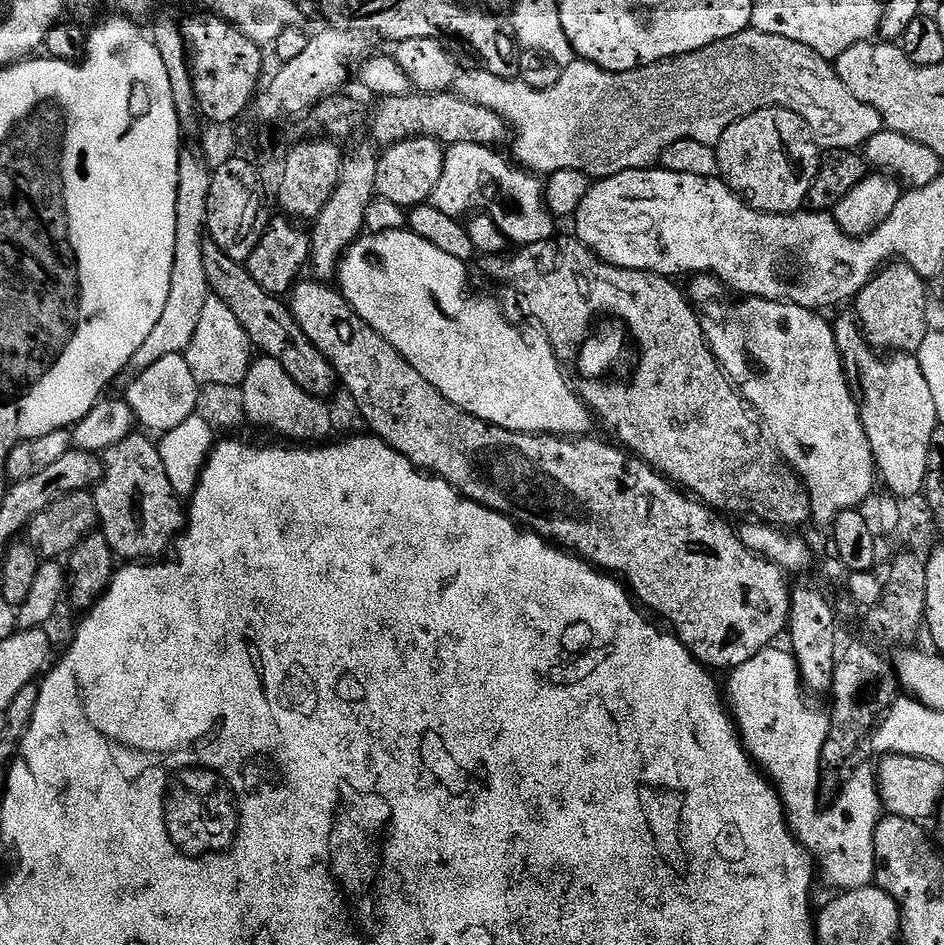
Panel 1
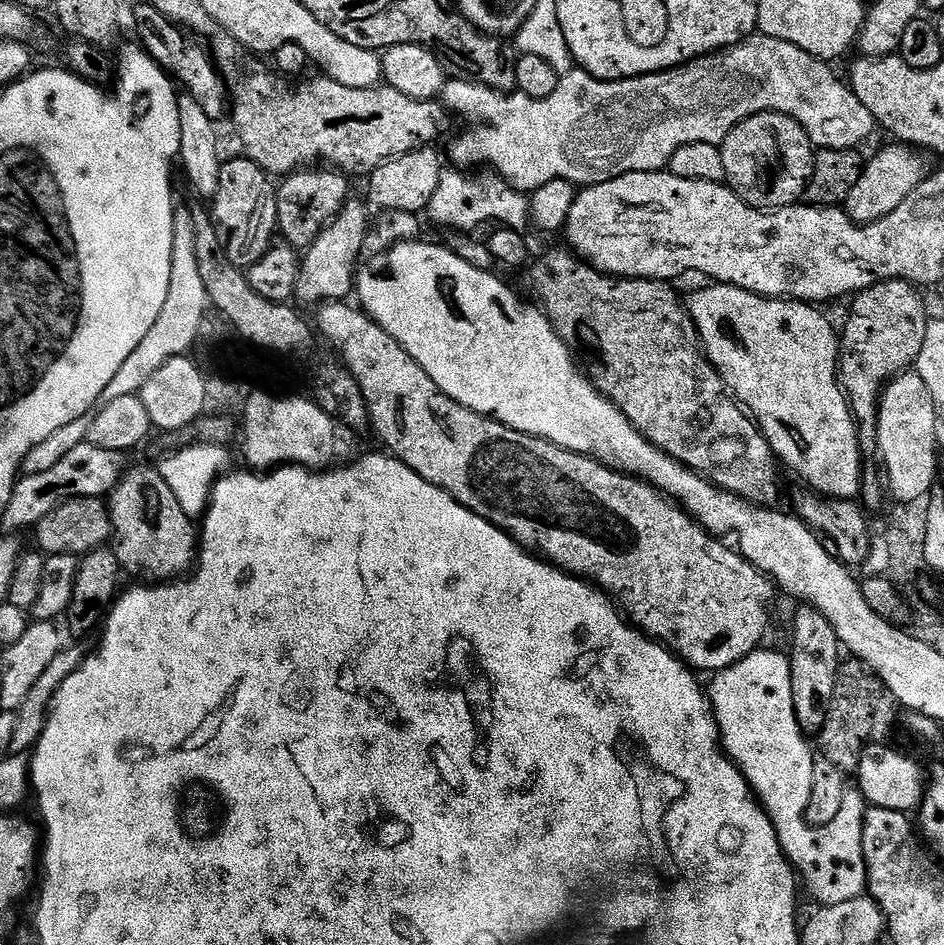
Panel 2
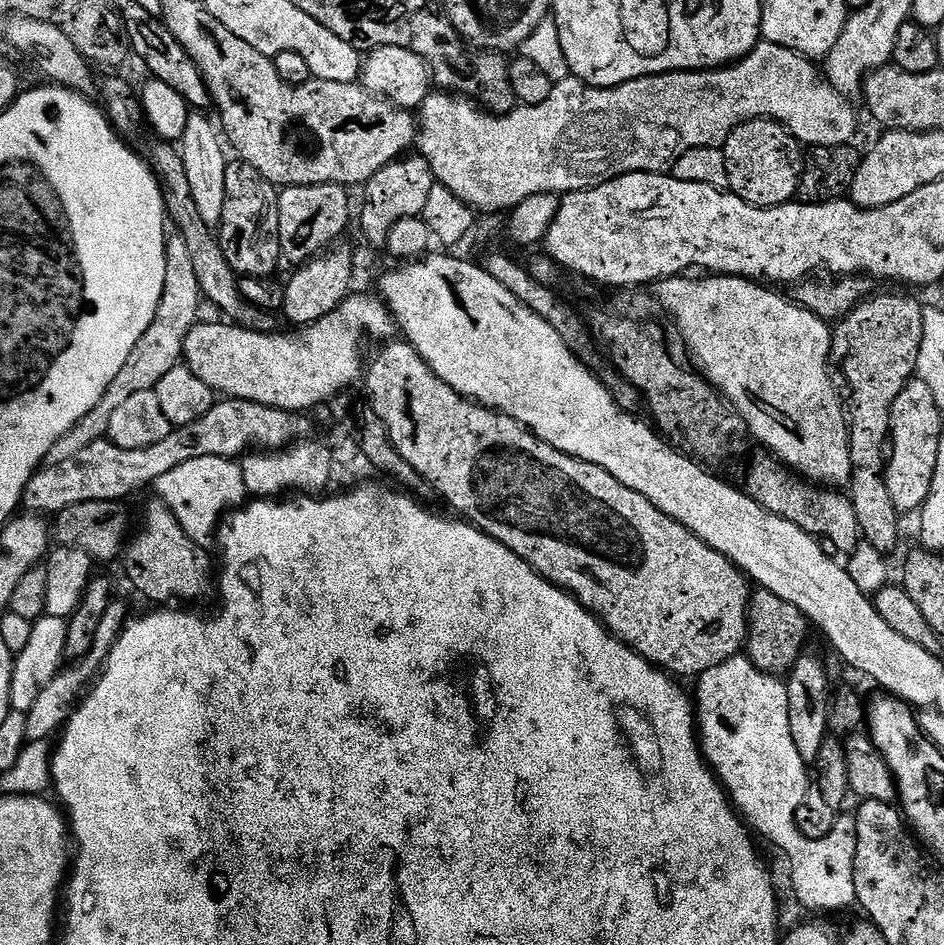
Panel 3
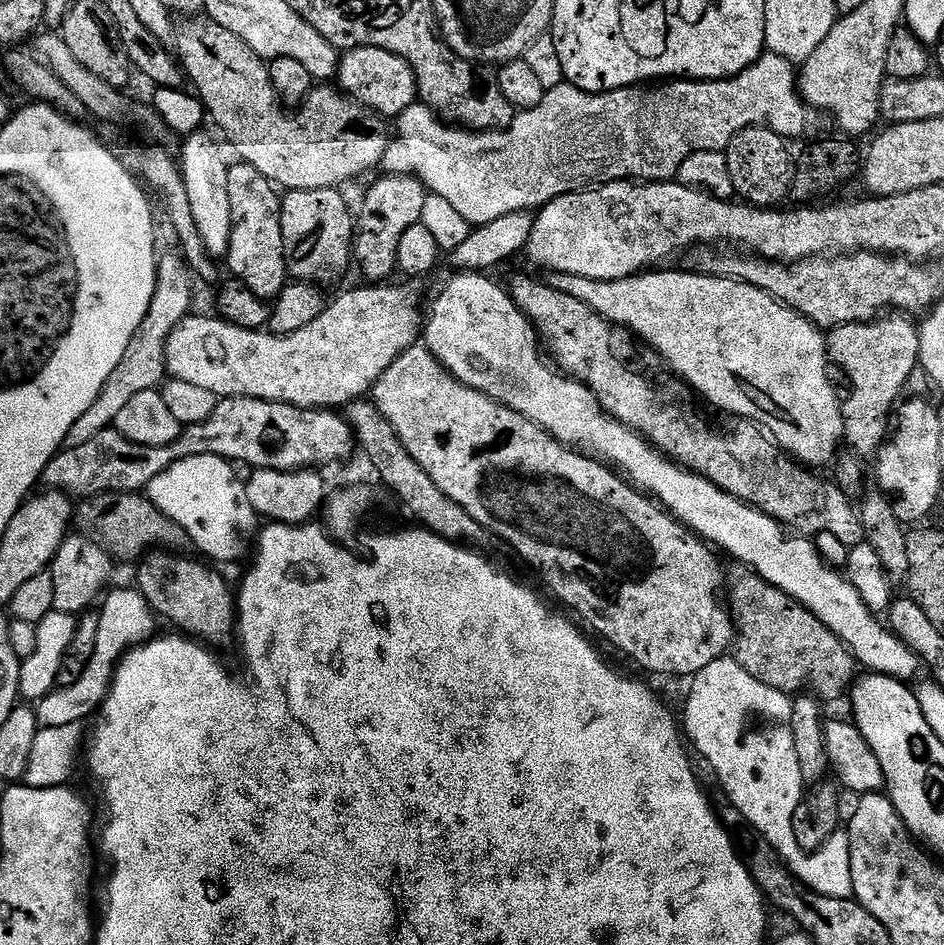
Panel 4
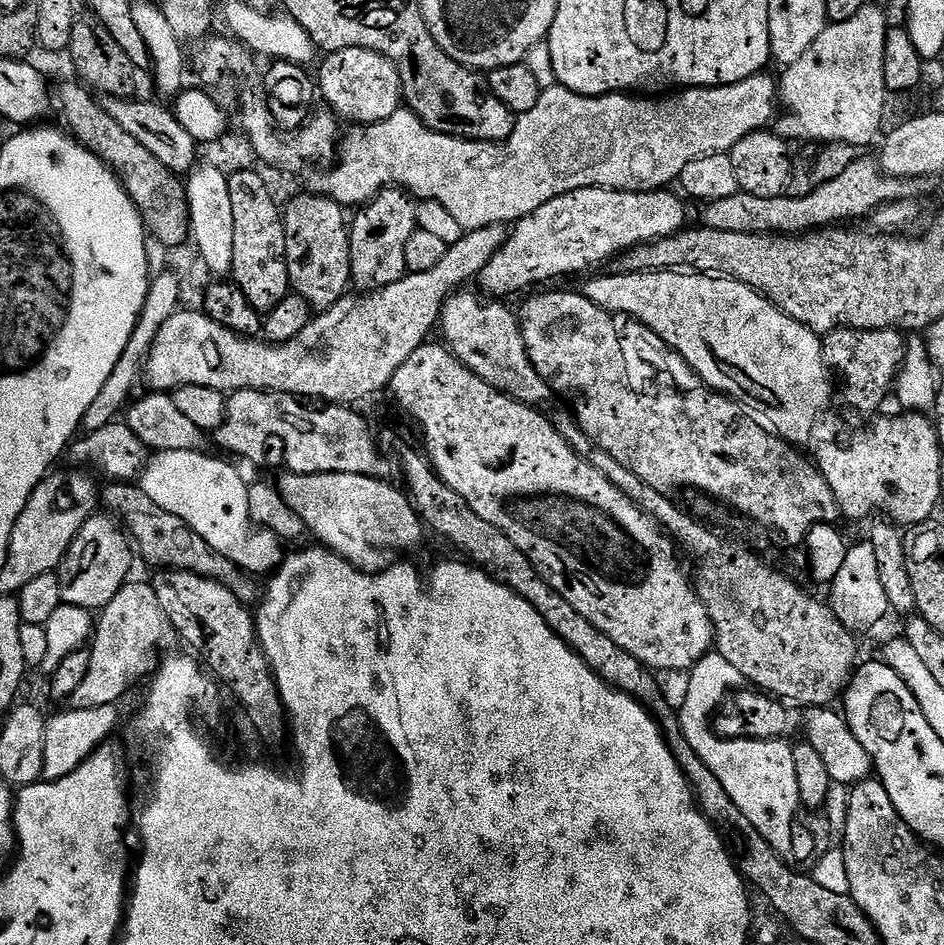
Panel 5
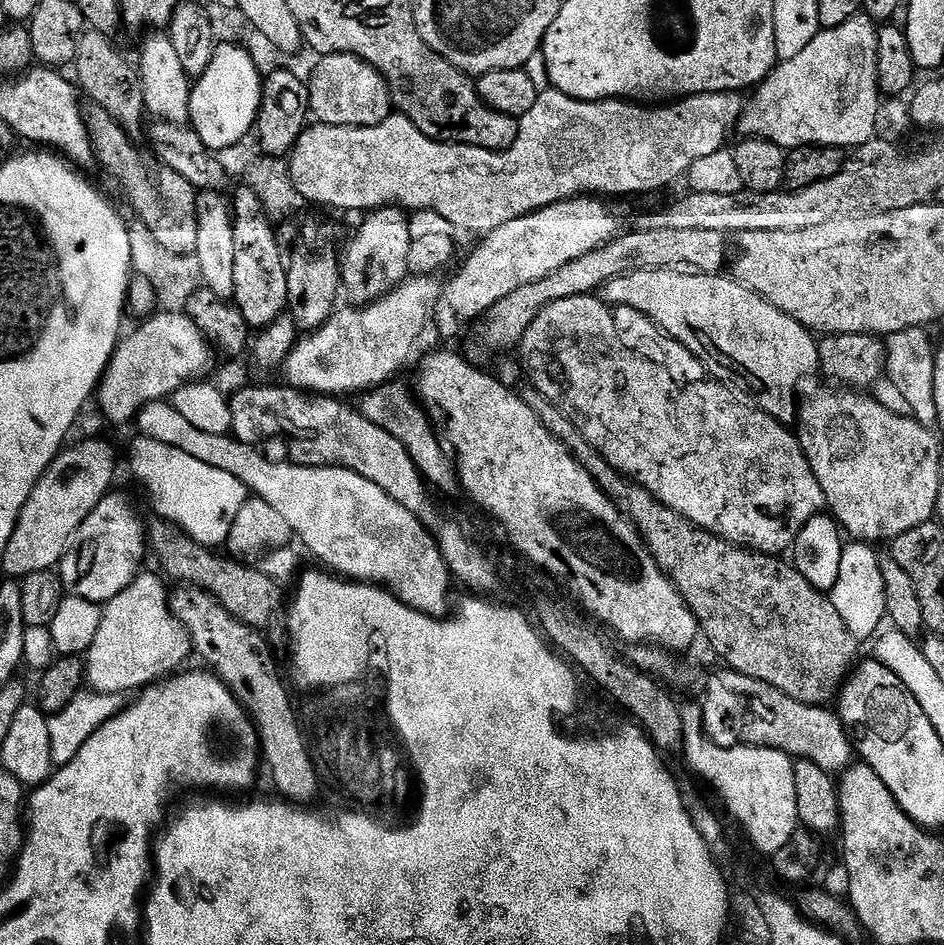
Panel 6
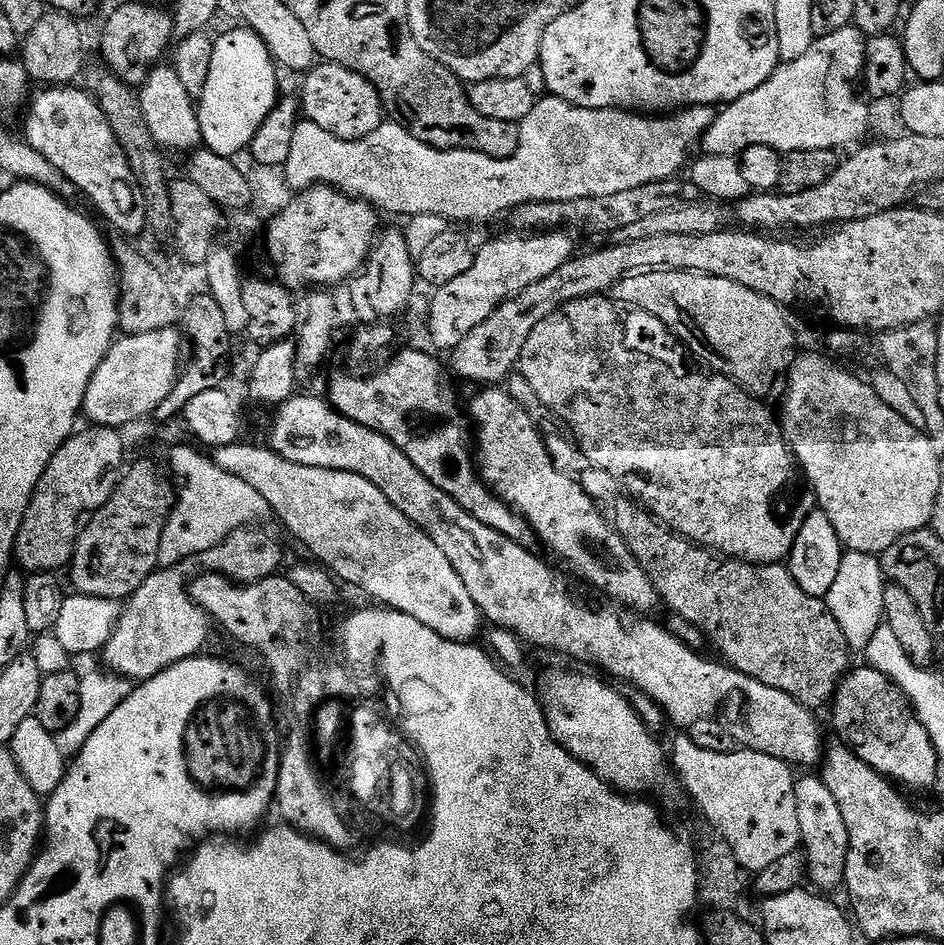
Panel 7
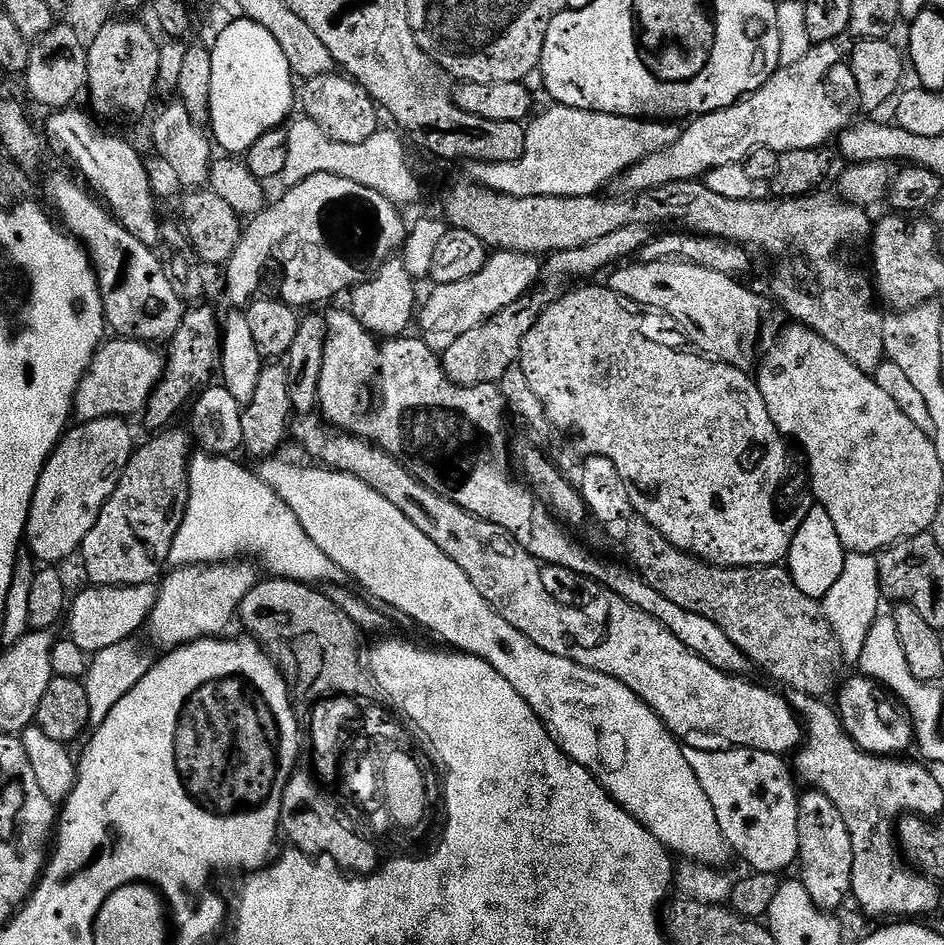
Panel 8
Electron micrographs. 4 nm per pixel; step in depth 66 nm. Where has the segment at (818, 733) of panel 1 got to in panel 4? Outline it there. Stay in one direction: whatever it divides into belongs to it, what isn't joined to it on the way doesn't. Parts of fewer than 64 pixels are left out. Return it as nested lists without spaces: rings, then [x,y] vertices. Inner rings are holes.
[[[731,655],[720,656],[706,670],[691,677],[692,689],[688,692],[688,701],[682,712],[682,732],[690,741],[691,747],[700,751],[700,756],[716,771],[720,784],[724,787],[727,803],[733,804],[744,816],[744,823],[751,828],[776,851],[776,855],[786,865],[789,872],[804,887],[822,894],[826,898],[853,899],[854,882],[850,878],[850,838],[847,831],[838,830],[816,852],[804,852],[798,846],[798,838],[794,838],[794,810],[806,795],[806,785],[802,778],[802,770],[798,770],[798,754],[794,751],[794,738],[791,727],[760,728],[755,732],[748,728],[751,716],[765,716],[768,720],[791,721],[793,697],[782,690],[774,690],[774,686],[766,686],[766,682],[758,682],[754,674],[750,674]]]

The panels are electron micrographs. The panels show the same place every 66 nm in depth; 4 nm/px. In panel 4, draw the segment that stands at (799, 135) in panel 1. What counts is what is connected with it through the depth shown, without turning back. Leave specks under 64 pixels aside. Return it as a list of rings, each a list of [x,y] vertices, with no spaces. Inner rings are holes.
[[[747,128],[742,130],[730,142],[726,149],[730,178],[734,181],[736,196],[741,201],[755,206],[759,200],[769,200],[773,206],[780,206],[785,199],[789,199],[792,190],[792,169],[794,167],[794,152],[791,152],[789,141],[769,128]]]

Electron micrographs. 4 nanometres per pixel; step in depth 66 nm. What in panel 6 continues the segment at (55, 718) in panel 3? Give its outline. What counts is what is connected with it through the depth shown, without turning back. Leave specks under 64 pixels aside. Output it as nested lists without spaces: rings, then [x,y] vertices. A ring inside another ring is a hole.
[[[145,571],[143,574],[136,577],[136,580],[130,586],[126,586],[126,590],[122,590],[122,594],[118,594],[118,598],[109,600],[102,608],[102,622],[98,626],[98,634],[94,634],[94,642],[86,653],[86,684],[91,691],[101,692],[102,694],[114,694],[119,696],[121,694],[135,693],[137,690],[143,690],[175,673],[177,670],[183,669],[184,664],[188,660],[188,656],[193,655],[192,639],[188,637],[188,631],[182,626],[182,622],[178,617],[172,615],[172,607],[168,604],[168,597],[170,595],[169,589],[164,589],[164,584],[155,576],[154,573]]]

